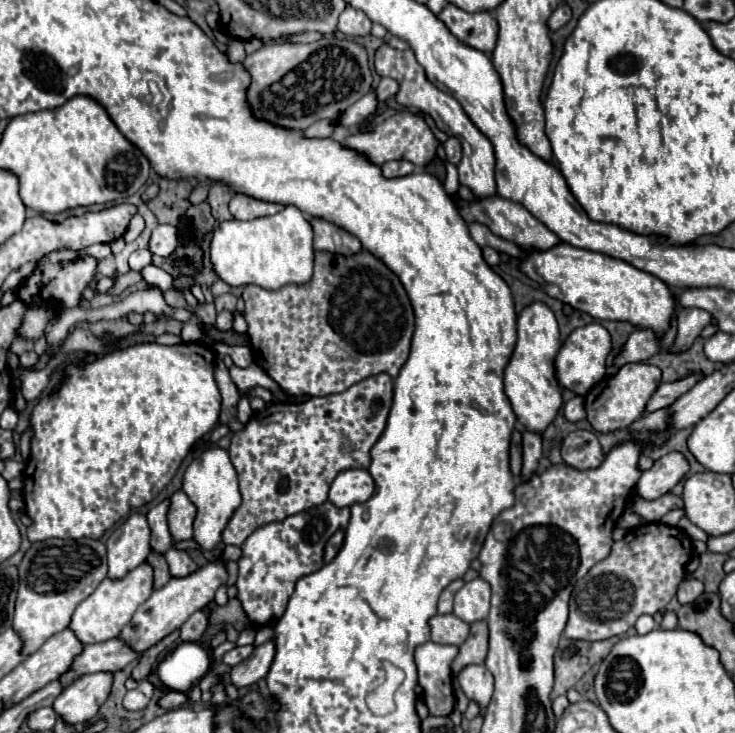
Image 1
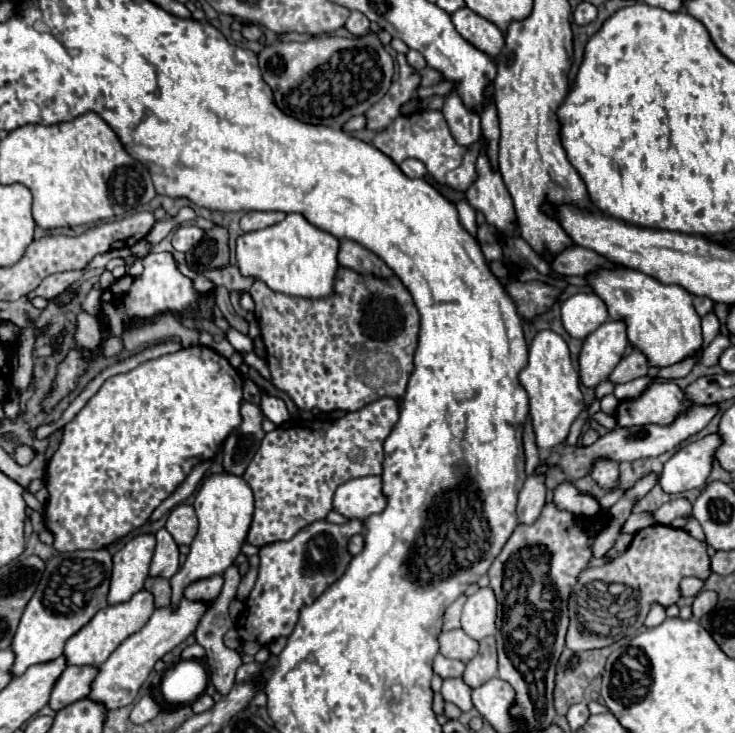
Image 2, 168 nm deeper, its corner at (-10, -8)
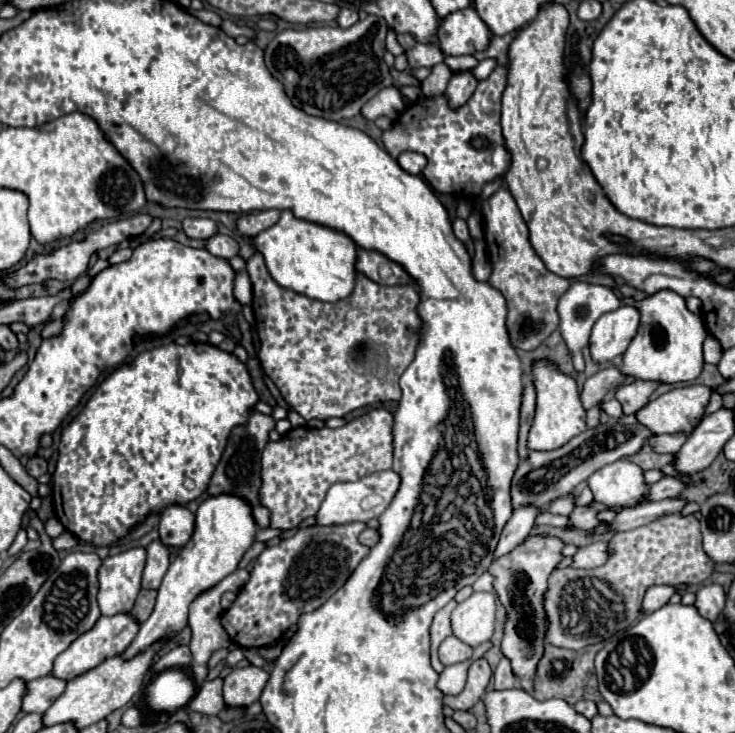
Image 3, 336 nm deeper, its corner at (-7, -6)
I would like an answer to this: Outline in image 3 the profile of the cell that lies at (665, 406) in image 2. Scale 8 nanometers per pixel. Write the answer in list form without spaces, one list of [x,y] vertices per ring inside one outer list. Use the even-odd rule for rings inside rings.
[[[689,385],[675,387],[641,407],[635,417],[653,433],[691,433],[709,403],[711,387]]]

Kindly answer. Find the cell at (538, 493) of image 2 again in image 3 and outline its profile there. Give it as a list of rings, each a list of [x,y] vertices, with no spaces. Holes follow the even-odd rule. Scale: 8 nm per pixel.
[[[525,505],[525,507],[515,509],[501,533],[495,557],[515,549],[515,545],[519,545],[519,541],[523,541],[531,533],[531,529],[535,525],[535,517],[537,517],[537,507],[533,507],[533,505]]]

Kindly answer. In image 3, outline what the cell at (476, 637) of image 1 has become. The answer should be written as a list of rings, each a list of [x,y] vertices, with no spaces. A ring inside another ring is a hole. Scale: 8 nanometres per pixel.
[[[485,657],[475,659],[469,667],[469,677],[467,677],[465,689],[455,697],[449,697],[449,695],[443,697],[443,703],[455,711],[471,709],[483,697],[483,693],[489,685],[489,679],[491,679],[491,667],[489,667],[487,659]]]

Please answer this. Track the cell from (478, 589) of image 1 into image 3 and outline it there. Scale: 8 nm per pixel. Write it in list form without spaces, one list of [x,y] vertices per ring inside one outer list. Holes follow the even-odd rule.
[[[473,593],[451,615],[453,635],[471,647],[489,641],[495,629],[495,611],[497,603],[493,593]]]

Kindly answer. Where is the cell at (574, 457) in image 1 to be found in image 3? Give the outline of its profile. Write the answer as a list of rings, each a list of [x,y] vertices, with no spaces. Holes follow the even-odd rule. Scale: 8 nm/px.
[[[629,459],[619,461],[619,469],[599,469],[589,479],[595,501],[605,505],[635,507],[647,493],[643,471]]]

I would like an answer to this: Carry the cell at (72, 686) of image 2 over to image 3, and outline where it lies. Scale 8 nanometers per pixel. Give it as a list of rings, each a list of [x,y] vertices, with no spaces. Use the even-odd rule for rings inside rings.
[[[53,673],[29,681],[27,695],[23,697],[23,711],[25,713],[45,713],[55,699],[61,697],[65,691],[67,681],[55,677]]]

